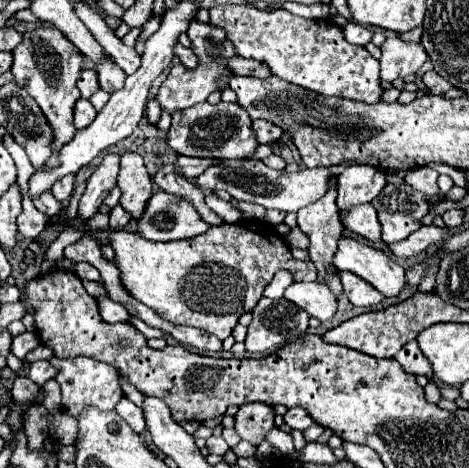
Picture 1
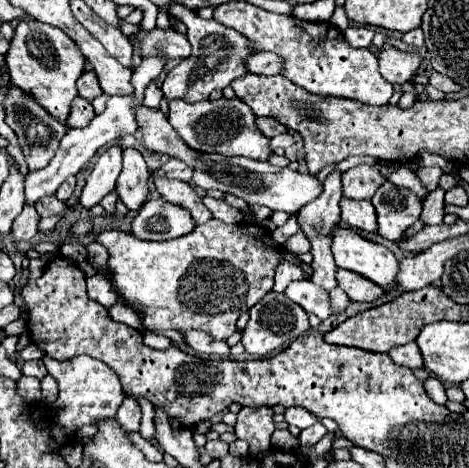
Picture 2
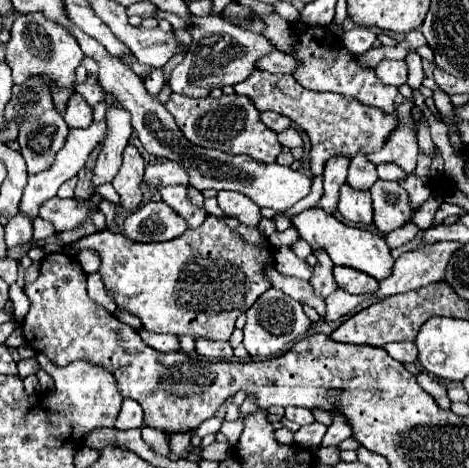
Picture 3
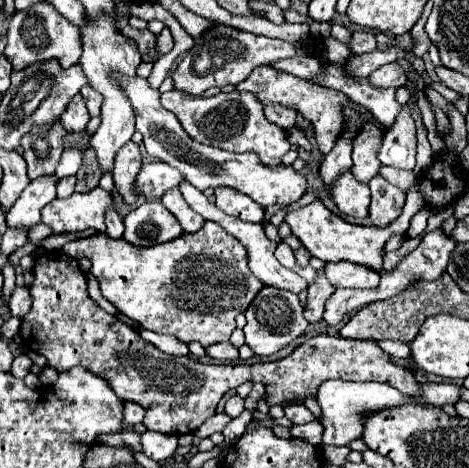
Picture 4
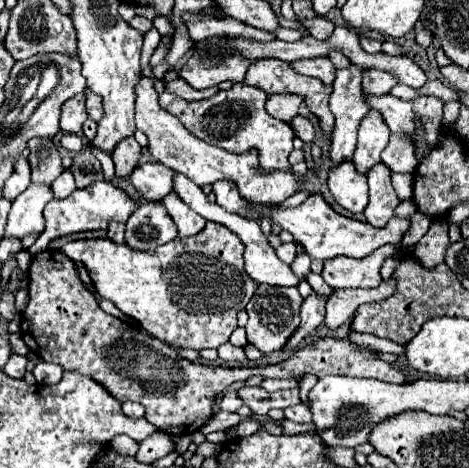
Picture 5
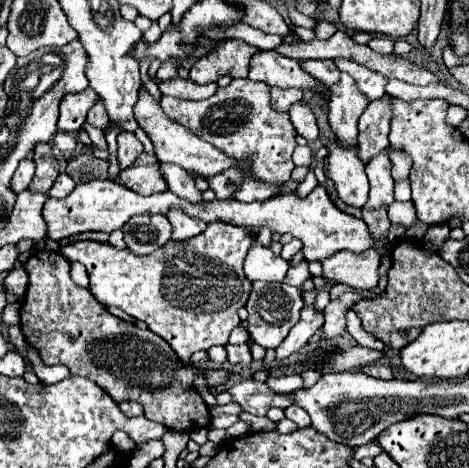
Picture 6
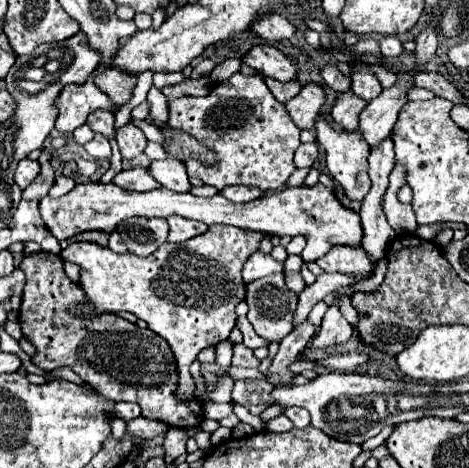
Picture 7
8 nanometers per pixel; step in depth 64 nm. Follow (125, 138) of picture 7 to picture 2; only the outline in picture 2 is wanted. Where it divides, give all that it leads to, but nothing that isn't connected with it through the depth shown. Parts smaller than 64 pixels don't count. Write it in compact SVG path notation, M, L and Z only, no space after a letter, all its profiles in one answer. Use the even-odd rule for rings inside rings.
M136 148L124 150L124 166L116 180L116 192L128 210L138 210L148 196L150 172Z

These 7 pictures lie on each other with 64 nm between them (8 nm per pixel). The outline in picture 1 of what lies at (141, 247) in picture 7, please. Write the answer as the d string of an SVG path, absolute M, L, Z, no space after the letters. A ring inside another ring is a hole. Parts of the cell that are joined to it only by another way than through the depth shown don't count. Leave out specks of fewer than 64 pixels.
M156 192L138 220L138 234L156 242L192 238L206 230L208 224L200 220L192 204L166 192Z

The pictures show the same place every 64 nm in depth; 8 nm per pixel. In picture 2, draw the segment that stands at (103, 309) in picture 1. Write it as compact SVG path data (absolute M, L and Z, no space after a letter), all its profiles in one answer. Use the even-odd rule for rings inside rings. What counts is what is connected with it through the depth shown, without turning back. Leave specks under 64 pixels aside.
M116 302L112 308L108 308L108 314L112 316L112 320L116 322L124 322L136 330L142 328L142 320L140 316L136 316L136 312L130 308L130 306L124 306L122 302Z

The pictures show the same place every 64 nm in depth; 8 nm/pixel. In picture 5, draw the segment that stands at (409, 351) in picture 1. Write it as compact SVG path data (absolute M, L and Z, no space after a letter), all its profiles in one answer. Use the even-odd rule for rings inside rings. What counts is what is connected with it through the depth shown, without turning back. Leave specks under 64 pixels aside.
M350 332L350 336L356 344L360 346L366 346L370 350L376 350L376 352L392 352L392 354L404 354L404 346L392 342L392 340L382 340L382 338L376 338L372 334L364 334L364 332Z

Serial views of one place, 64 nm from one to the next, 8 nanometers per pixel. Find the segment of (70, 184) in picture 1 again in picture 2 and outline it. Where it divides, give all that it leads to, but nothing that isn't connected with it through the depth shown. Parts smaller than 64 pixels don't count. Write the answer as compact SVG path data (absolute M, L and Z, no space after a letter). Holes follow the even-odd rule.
M70 176L70 178L56 190L56 198L68 200L68 198L72 196L72 192L74 192L74 186L76 186L76 176Z

